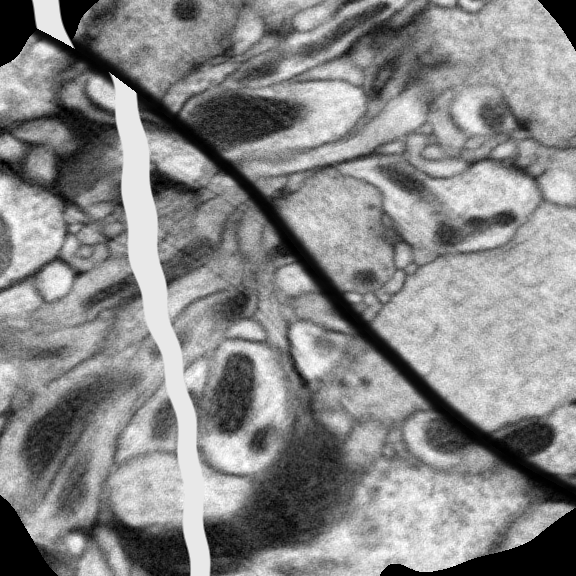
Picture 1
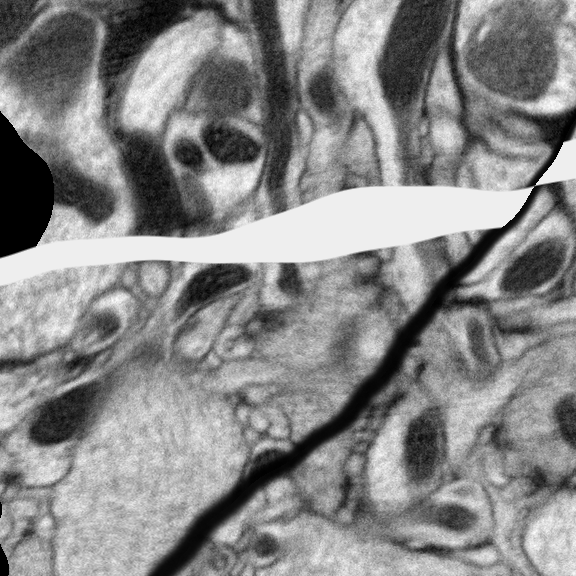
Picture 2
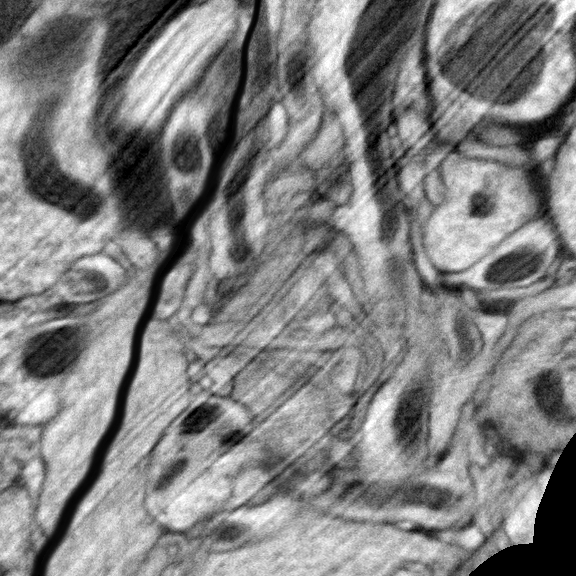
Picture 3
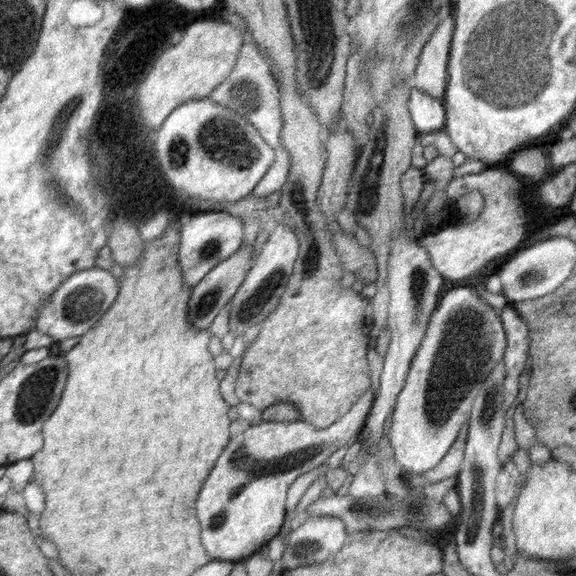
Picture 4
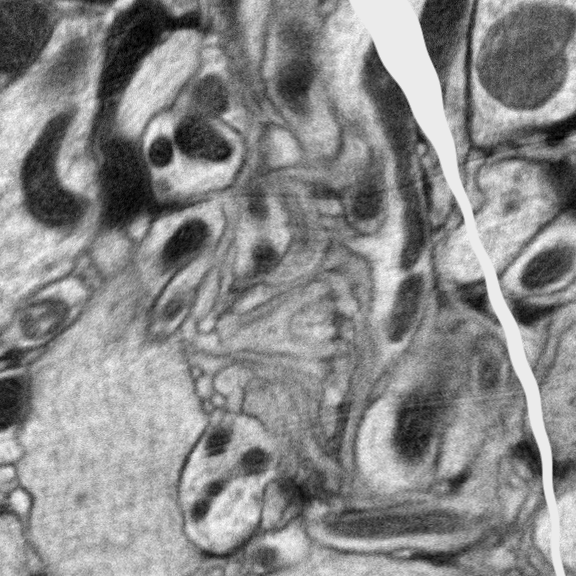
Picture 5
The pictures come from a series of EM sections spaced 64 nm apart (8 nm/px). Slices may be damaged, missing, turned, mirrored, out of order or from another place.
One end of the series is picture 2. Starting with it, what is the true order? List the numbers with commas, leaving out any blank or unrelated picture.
2, 3, 5, 4, 1

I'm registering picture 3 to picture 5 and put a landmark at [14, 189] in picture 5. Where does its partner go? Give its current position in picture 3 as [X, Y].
[14, 171]

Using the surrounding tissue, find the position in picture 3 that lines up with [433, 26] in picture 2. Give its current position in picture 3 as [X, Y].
[402, 29]

